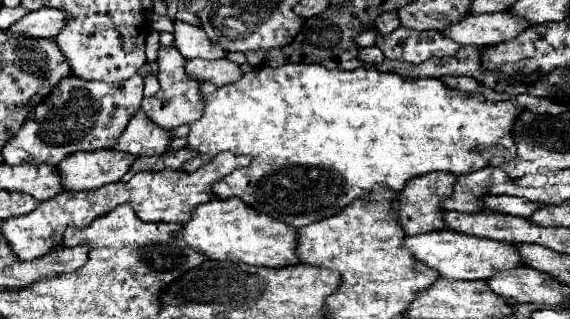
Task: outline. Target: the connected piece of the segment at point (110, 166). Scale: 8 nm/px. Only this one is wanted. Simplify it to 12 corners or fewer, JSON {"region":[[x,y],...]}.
{"region":[[77,151],[55,169],[63,191],[119,181],[133,155]]}

